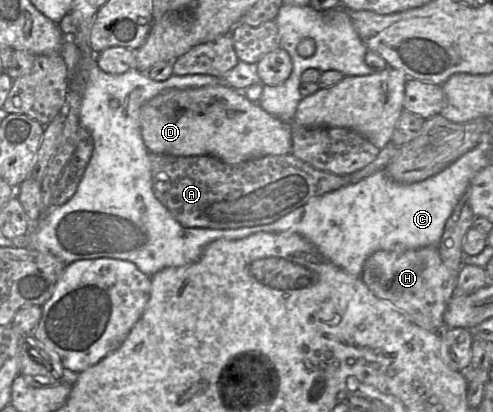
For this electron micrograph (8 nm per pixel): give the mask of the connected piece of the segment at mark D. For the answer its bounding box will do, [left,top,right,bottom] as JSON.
[140,85,292,164]

